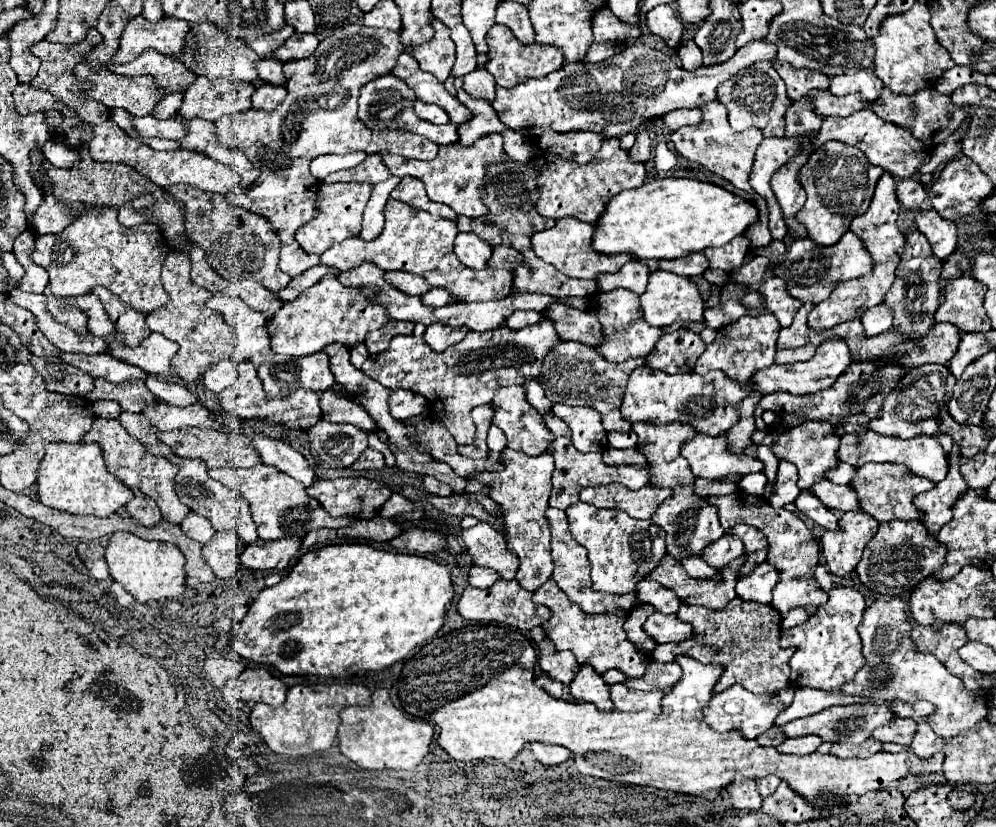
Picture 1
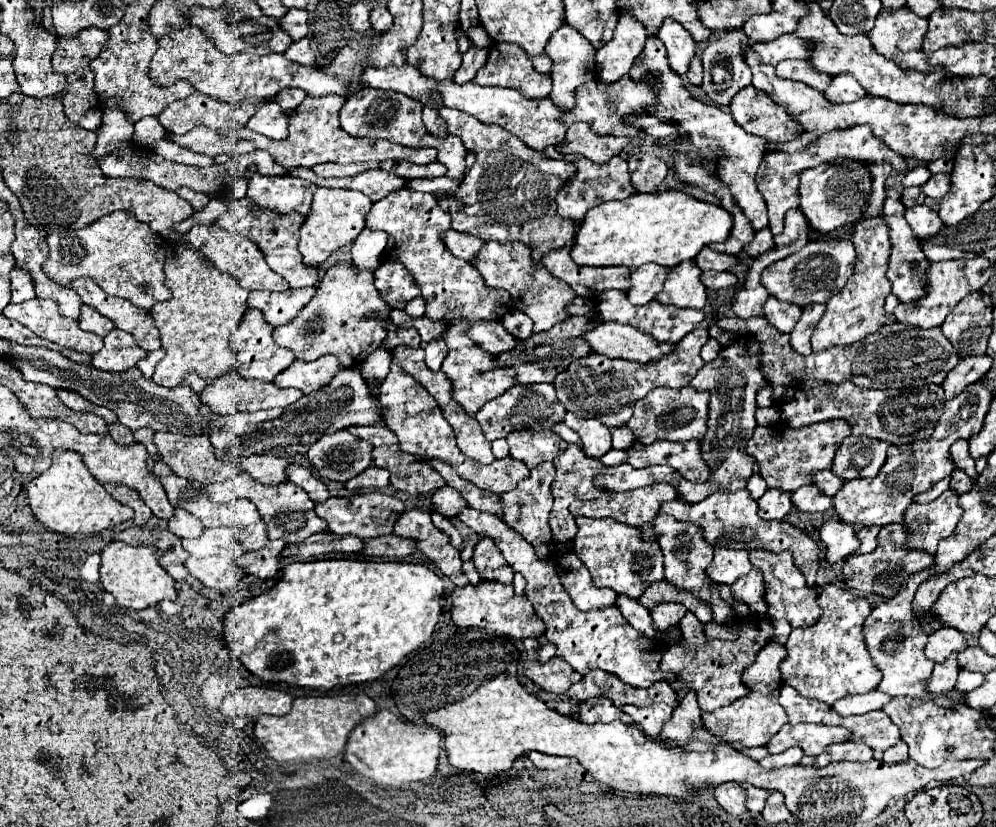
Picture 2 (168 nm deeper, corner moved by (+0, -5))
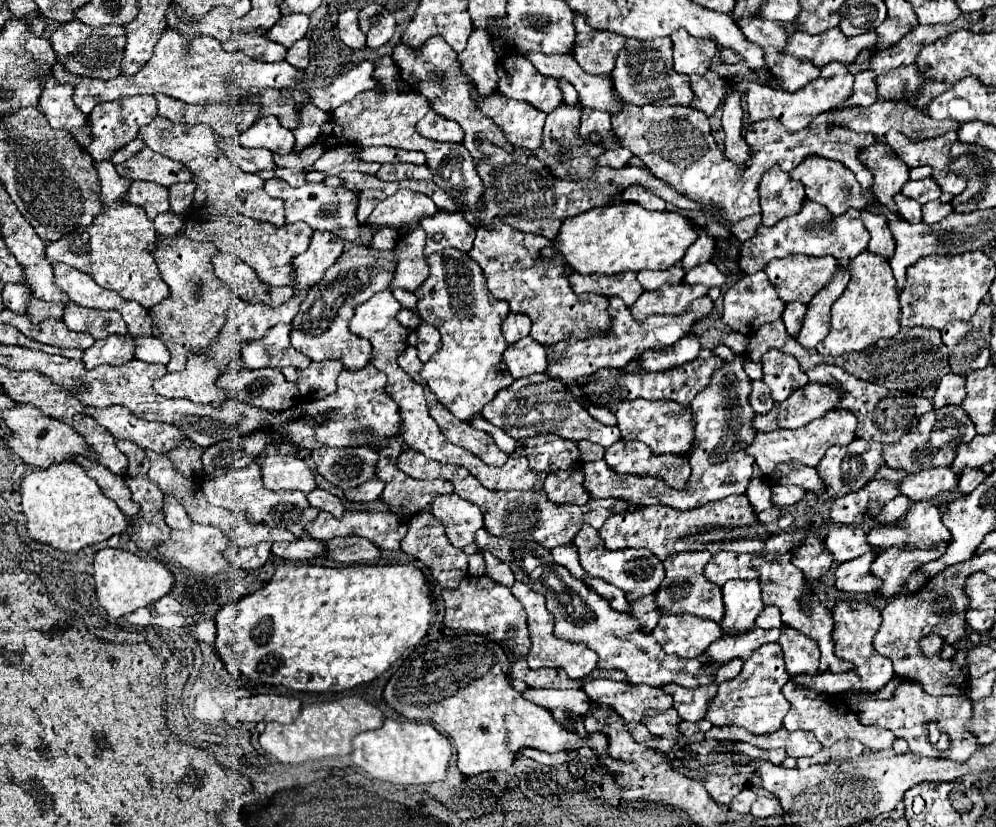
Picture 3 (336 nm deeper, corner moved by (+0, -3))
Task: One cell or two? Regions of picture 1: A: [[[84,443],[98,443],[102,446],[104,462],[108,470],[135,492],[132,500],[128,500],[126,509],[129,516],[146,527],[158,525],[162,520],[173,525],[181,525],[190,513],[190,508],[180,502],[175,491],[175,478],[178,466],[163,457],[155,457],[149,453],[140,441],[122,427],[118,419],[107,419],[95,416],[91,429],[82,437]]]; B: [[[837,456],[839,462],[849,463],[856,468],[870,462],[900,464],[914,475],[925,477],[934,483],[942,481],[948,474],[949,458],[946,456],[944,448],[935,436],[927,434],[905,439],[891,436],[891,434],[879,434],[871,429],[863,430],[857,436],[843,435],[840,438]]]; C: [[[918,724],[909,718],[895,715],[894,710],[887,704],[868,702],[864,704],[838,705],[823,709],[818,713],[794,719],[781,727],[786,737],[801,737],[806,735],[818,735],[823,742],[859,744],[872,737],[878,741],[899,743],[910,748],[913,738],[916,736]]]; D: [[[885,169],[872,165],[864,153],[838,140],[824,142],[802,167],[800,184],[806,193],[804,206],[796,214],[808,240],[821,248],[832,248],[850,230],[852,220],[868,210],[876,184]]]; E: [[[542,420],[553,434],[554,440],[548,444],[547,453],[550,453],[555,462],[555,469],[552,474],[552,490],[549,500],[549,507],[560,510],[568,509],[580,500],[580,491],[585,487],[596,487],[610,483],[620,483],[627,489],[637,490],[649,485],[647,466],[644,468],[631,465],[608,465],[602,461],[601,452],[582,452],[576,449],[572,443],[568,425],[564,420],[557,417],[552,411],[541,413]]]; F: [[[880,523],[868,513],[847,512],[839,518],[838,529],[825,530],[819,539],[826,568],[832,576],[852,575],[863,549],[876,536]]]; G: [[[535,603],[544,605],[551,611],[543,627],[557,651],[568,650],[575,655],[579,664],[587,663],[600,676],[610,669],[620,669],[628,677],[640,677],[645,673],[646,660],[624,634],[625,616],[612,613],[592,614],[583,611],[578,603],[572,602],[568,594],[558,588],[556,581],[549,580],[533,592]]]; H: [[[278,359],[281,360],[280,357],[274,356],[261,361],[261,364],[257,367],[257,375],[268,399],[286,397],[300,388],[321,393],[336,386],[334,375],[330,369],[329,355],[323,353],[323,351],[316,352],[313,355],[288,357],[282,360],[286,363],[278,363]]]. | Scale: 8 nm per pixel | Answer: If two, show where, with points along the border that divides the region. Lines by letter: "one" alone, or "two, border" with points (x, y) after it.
A: two, border (134, 491), (138, 489), (143, 492), (158, 508), (163, 519)
B: one
C: two, border (897, 717), (879, 726), (871, 734), (872, 736)
D: one
E: one
F: one
G: one
H: one

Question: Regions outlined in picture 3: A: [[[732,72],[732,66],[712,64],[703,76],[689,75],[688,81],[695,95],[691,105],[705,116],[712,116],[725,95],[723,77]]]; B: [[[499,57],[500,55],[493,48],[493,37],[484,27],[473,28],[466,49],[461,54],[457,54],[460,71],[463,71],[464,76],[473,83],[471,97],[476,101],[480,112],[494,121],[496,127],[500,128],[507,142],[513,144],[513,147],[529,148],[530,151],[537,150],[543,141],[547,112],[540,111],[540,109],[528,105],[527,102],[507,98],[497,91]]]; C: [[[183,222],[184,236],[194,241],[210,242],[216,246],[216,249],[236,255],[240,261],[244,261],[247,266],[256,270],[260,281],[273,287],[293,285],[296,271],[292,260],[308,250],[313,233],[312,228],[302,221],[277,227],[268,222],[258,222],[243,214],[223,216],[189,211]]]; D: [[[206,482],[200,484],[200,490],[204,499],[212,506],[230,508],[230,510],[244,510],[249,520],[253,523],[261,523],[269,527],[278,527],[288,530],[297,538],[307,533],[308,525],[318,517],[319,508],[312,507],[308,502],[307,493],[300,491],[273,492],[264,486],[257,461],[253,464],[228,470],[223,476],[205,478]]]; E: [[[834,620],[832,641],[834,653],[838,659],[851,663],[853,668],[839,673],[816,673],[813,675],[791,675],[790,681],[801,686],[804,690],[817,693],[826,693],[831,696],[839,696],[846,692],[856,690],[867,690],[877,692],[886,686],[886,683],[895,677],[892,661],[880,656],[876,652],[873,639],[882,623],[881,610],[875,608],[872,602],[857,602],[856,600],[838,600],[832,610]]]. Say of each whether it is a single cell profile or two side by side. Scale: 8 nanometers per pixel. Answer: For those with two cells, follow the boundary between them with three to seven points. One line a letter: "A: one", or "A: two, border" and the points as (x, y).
A: one
B: two, border (473, 85), (482, 95), (490, 94), (494, 90), (496, 91)
C: one
D: one
E: one

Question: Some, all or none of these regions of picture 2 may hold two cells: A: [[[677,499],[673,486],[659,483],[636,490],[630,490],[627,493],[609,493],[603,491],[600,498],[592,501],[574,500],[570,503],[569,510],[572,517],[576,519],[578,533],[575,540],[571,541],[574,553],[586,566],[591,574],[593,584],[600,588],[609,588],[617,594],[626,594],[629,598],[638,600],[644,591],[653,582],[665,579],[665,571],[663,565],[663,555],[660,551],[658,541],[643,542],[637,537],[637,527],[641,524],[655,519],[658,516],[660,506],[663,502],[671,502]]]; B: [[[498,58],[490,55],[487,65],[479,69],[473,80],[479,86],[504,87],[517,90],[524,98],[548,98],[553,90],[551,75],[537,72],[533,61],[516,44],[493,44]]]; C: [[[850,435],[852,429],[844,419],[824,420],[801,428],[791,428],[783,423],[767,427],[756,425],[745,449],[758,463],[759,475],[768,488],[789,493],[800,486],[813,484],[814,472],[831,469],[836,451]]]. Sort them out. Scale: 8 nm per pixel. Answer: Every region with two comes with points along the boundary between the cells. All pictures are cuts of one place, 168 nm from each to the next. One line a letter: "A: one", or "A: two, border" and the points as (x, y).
A: two, border (576, 519), (581, 516), (594, 518), (611, 517), (636, 527)
B: one
C: one

